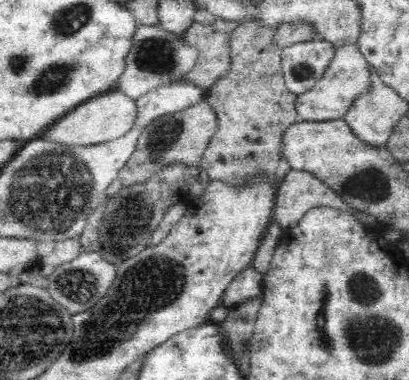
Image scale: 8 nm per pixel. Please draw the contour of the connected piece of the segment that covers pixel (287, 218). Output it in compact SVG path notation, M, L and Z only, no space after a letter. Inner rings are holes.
M291 169L278 186L272 217L280 224L282 230L286 230L290 226L297 226L304 214L312 208L328 206L346 211L351 206L349 200L342 199L316 176L305 171Z

